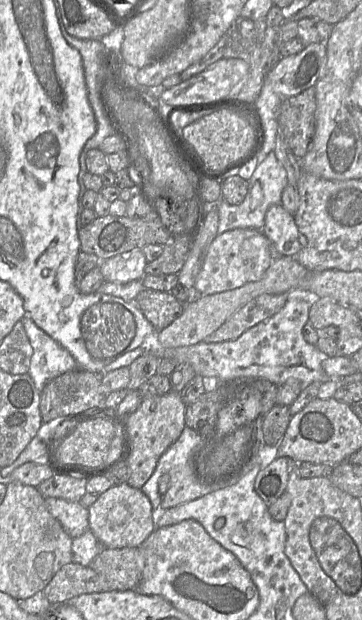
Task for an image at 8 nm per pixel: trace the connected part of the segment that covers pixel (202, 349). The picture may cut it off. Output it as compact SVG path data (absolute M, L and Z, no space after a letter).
M308 299L287 300L285 306L278 313L251 327L235 340L217 343L199 342L195 345L175 348L162 348L158 344L154 344L151 347L151 352L145 354L154 354L159 359L171 358L178 363L187 363L193 367L196 375L206 379L210 385L264 379L280 386L290 379L296 379L303 384L304 389L305 386L313 382L324 383L330 379L322 367L324 359L322 353L315 345L309 344L303 335L303 328L309 322L310 306L311 303Z

